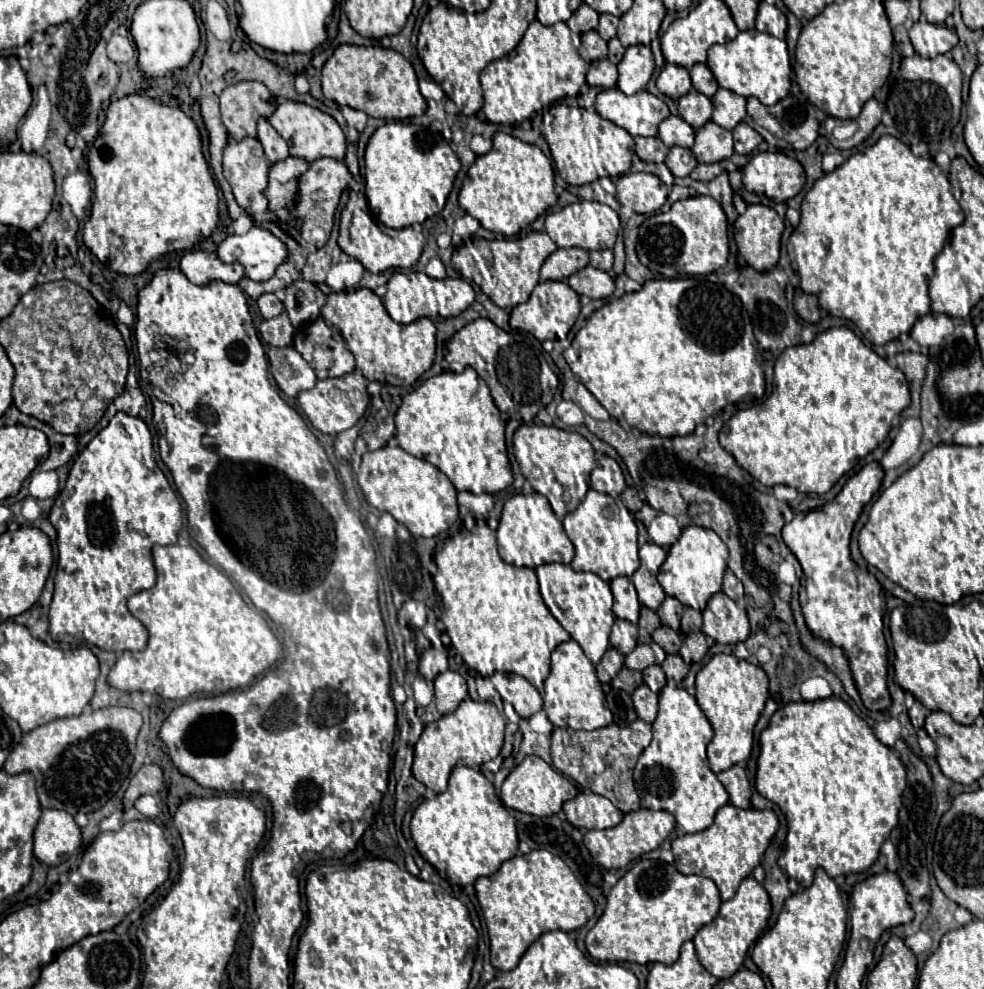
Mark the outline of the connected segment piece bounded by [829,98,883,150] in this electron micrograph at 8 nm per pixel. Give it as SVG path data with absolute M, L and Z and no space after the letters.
M871 98L871 100L863 106L861 114L855 118L859 130L857 130L851 138L847 138L847 140L837 140L837 138L833 138L833 134L829 132L829 142L831 142L835 148L839 148L839 150L851 150L851 148L859 146L865 138L869 138L869 134L873 132L873 128L881 122L881 114L883 114L883 108L879 106L879 102L877 102L875 98Z

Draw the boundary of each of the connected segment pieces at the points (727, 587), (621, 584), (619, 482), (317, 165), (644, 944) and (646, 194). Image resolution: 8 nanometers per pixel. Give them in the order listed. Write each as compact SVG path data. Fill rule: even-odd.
M725 570L723 592L725 592L731 600L739 600L739 598L743 598L743 584L735 578L735 574L733 574L731 570Z
M615 578L611 582L611 592L613 592L613 614L621 620L629 620L633 624L637 624L639 620L639 612L641 612L641 604L637 600L637 592L635 586L631 584L629 578Z
M601 456L597 460L597 468L591 472L591 488L613 498L617 498L627 488L623 472L613 458Z
M319 158L315 162L309 164L309 170L299 178L299 190L295 196L295 204L289 210L291 216L295 220L301 222L299 226L299 234L305 242L322 248L329 240L329 234L333 230L333 222L335 222L335 210L339 206L339 198L347 186L347 182L351 180L351 174L345 166L345 162L333 160L333 158Z
M641 858L611 888L603 916L585 938L587 952L599 962L661 962L671 966L679 958L681 944L717 918L719 906L719 890L711 878L685 876L673 864Z
M623 174L617 180L617 200L637 214L655 214L667 200L667 186L653 174Z

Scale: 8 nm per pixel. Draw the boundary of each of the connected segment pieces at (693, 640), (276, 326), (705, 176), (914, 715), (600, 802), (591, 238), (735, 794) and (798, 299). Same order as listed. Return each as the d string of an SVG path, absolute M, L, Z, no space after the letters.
M695 632L695 634L687 634L684 637L679 654L687 664L701 662L703 656L707 654L709 644L703 632Z
M283 312L281 316L277 318L271 318L267 322L261 324L259 328L261 332L261 340L267 344L267 346L275 346L275 348L287 348L293 344L293 334L295 334L295 328L291 326L289 322L289 316Z
M699 164L689 176L699 182L711 182L717 174L721 174L721 164Z
M915 700L915 704L913 704L913 708L909 710L909 718L911 718L911 724L915 726L915 728L923 728L923 724L925 724L925 718L931 714L931 710L929 708L925 708L919 700Z
M579 792L573 800L563 804L567 820L585 830L605 830L613 828L623 820L623 812L615 808L605 796L593 792Z
M579 200L575 204L565 206L559 212L551 212L545 218L545 232L559 248L583 248L583 250L605 250L613 248L617 232L619 232L619 216L613 208L601 202Z
M739 765L719 772L719 780L729 792L731 804L737 808L751 808L752 787L749 786L749 780L745 769Z
M796 288L793 304L795 310L797 310L797 314L805 322L811 322L811 324L817 324L819 322L821 314L819 314L819 304L817 304L817 298L815 296L803 294L800 288Z

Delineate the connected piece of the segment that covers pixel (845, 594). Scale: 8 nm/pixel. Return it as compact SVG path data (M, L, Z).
M867 464L863 470L859 470L855 476L847 480L843 490L837 494L837 498L829 504L825 504L819 510L801 512L797 514L789 524L783 528L783 540L789 546L789 550L797 556L801 568L803 568L803 586L799 588L799 602L805 616L807 628L817 636L823 638L827 644L841 648L847 654L849 668L855 680L855 686L861 694L861 700L865 708L883 712L891 706L891 696L887 690L887 644L883 636L883 588L879 588L877 578L867 570L861 570L849 554L849 538L853 532L853 526L863 510L863 506L873 498L873 494L879 490L883 478L883 470L879 464Z

